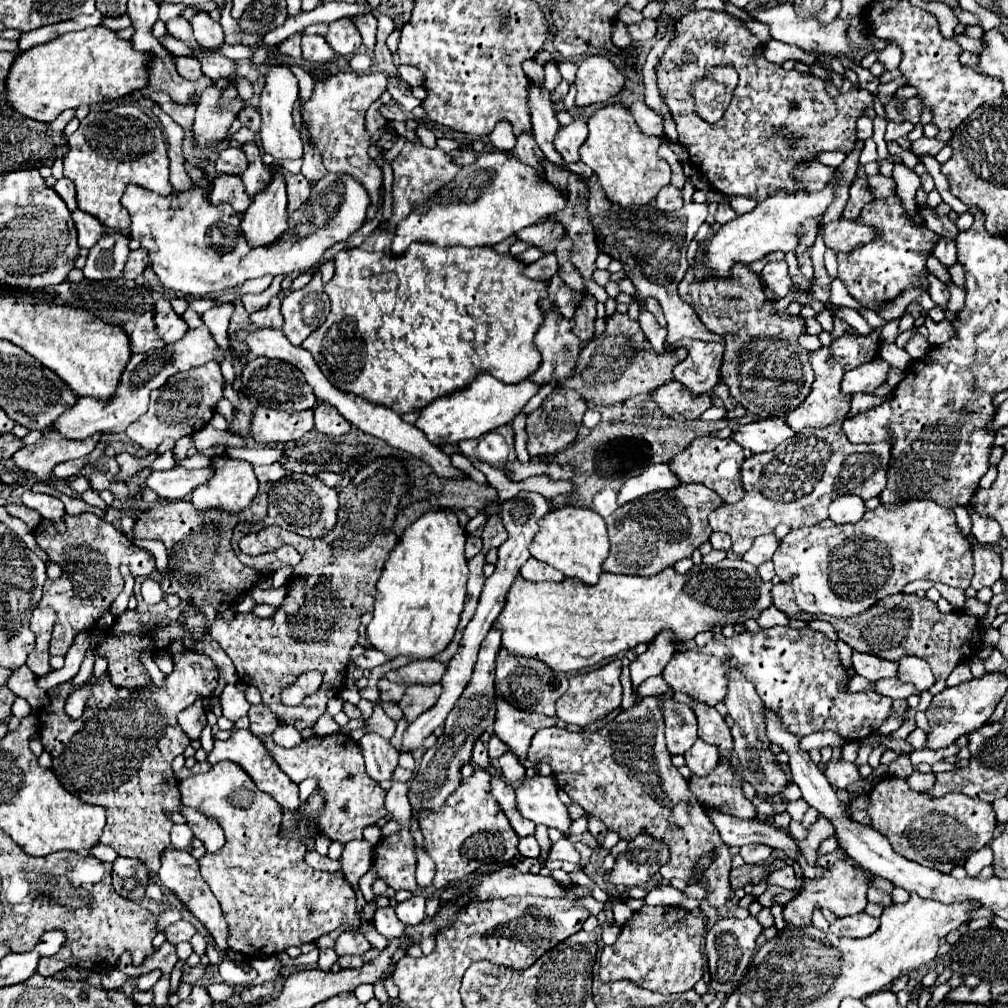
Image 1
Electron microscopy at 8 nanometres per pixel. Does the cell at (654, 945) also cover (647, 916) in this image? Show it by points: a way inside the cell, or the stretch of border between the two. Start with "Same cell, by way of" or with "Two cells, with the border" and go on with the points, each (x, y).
Same cell, by way of (645, 931)

